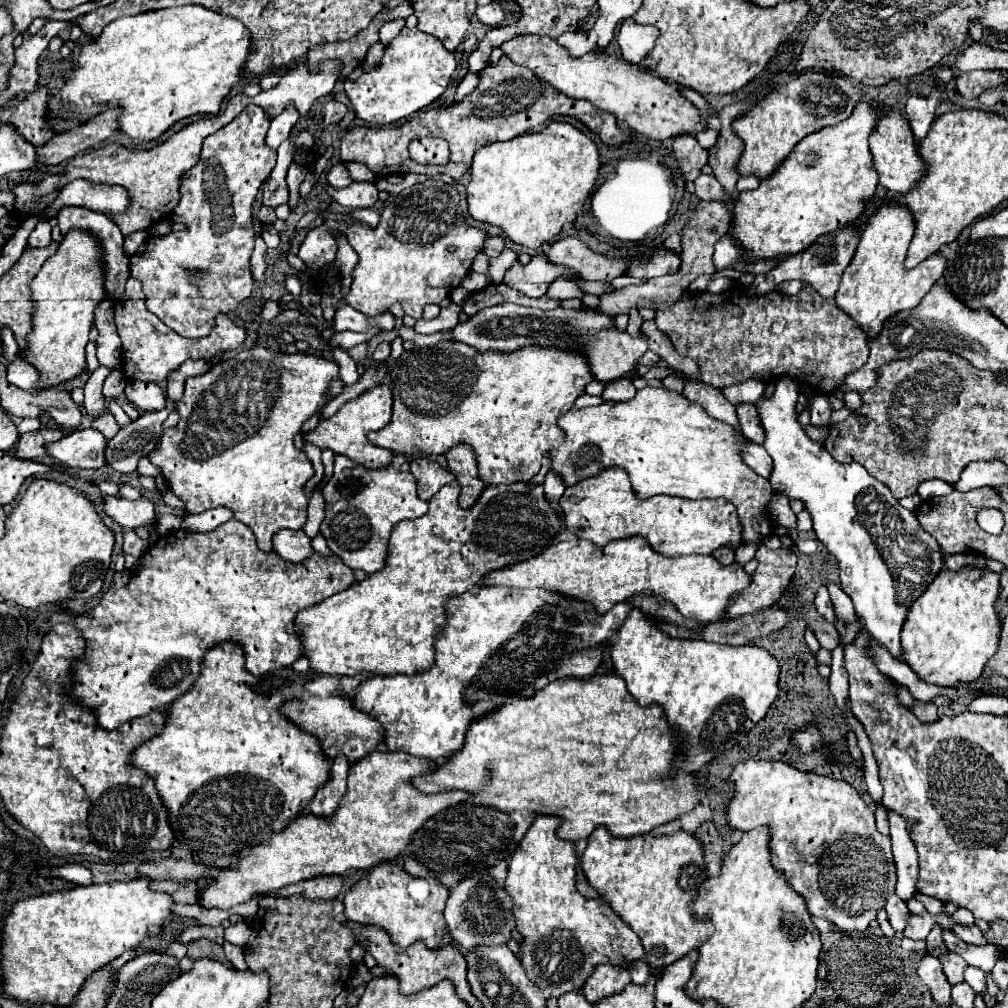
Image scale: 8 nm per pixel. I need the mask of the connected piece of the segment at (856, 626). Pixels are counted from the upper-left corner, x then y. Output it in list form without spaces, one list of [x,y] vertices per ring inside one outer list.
[[[835,618],[835,622],[833,622],[833,626],[837,628],[837,632],[839,632],[839,644],[843,644],[843,646],[853,644],[853,642],[855,642],[855,638],[857,638],[857,634],[863,630],[861,622],[843,624],[843,622],[839,622],[837,618]]]

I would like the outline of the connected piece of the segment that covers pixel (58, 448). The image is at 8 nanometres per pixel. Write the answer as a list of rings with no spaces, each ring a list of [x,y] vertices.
[[[89,428],[47,444],[47,452],[71,468],[101,468],[105,466],[107,442],[99,430]]]

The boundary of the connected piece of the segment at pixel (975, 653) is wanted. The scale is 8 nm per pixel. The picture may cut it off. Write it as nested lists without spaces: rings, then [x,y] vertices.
[[[943,568],[909,608],[901,632],[903,662],[927,684],[957,686],[959,682],[975,682],[987,660],[997,652],[1001,632],[995,612],[997,592],[999,574],[987,568],[963,568],[959,572]]]

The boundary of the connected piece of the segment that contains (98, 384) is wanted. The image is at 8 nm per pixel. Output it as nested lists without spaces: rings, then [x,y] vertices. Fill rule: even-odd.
[[[99,366],[93,374],[91,374],[91,378],[87,380],[87,384],[85,384],[85,410],[89,412],[89,414],[101,414],[103,410],[105,410],[105,404],[107,404],[107,400],[105,400],[105,396],[101,394],[101,388],[103,388],[103,382],[105,382],[105,378],[109,376],[109,368],[105,368],[105,366]]]

